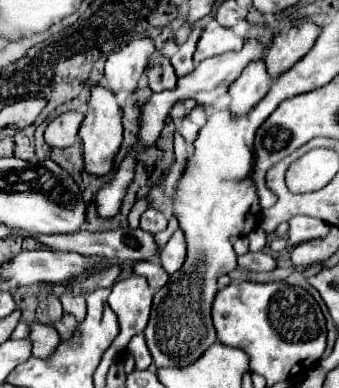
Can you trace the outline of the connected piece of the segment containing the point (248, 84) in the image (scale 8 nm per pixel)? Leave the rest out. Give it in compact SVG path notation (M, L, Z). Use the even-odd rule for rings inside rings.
M263 60L251 62L241 72L241 76L233 80L229 86L231 116L237 118L251 112L257 106L257 102L269 92L269 86L271 86L271 76L265 70L265 62Z

